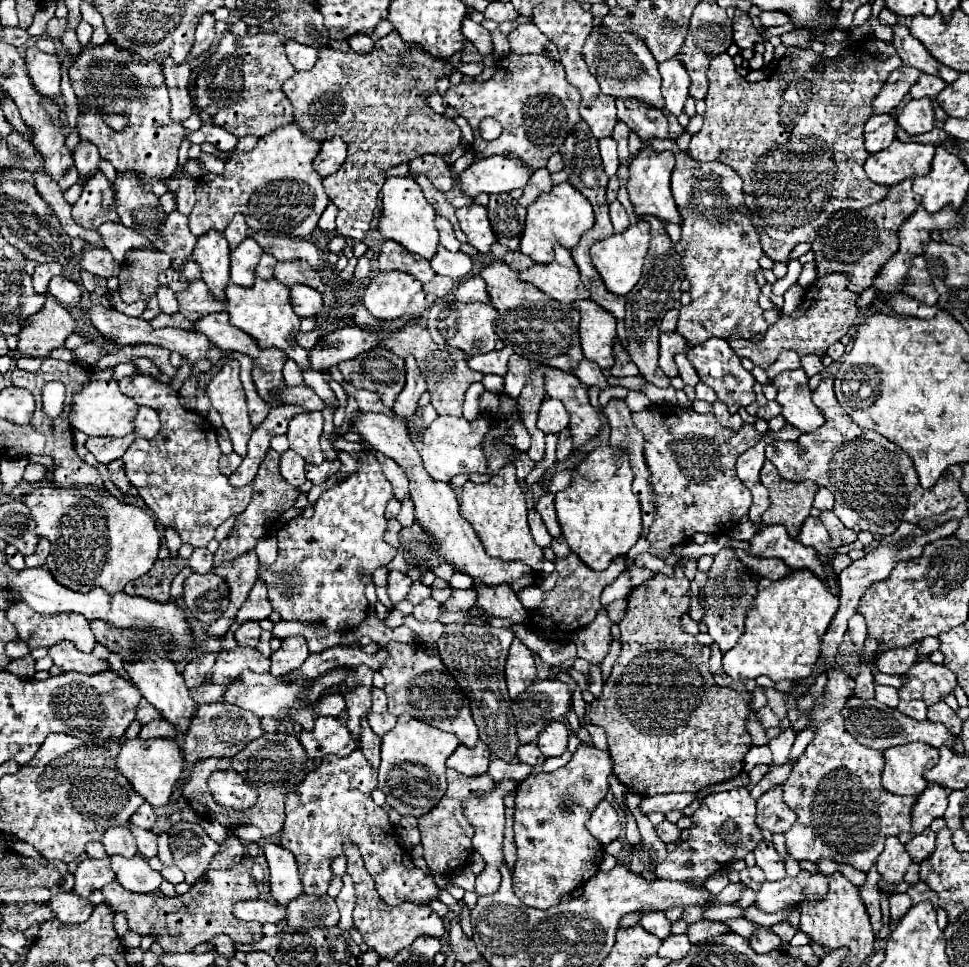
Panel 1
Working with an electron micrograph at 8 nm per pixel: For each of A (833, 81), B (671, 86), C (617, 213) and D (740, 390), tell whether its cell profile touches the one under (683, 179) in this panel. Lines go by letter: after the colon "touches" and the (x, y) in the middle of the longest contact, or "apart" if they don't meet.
A: touches (742, 191)
B: apart
C: apart
D: touches (708, 339)

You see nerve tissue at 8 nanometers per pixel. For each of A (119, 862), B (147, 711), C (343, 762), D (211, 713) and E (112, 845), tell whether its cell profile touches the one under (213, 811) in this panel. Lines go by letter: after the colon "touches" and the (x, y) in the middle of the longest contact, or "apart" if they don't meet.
A: apart
B: apart
C: touches (287, 795)
D: touches (233, 755)
E: apart

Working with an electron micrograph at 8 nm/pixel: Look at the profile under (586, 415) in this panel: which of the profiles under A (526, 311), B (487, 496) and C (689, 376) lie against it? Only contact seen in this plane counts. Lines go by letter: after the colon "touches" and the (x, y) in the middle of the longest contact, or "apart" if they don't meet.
A: touches (553, 367)
B: apart
C: apart

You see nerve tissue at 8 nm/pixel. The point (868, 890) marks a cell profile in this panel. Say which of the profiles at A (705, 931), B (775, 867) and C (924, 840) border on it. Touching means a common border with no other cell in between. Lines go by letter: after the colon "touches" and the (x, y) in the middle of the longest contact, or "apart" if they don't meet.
A: apart
B: apart
C: apart

